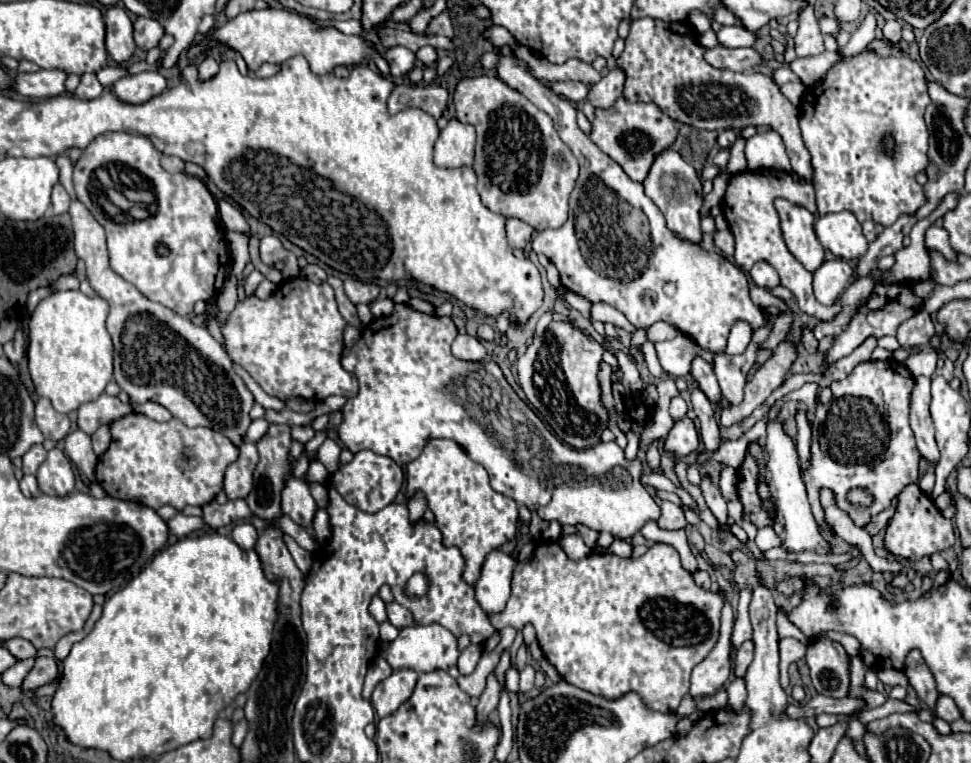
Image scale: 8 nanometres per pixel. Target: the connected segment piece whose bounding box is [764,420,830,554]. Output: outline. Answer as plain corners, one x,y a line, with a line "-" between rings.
770,420
768,428
766,428
768,436
766,436
766,464
768,464
768,472
770,472
770,484
774,484
774,496
776,500
780,498
780,508
778,512
782,514
782,526
784,526
784,550
788,552
816,552
816,554
826,554
830,552
830,544
822,538
822,544
818,542
810,542
810,534
812,536
822,536
822,532
818,530
818,524
812,516
810,504
808,504
808,496
806,496
806,486
802,482
802,468
800,468
800,458
798,458
798,450
794,440
786,434
782,422
778,420

